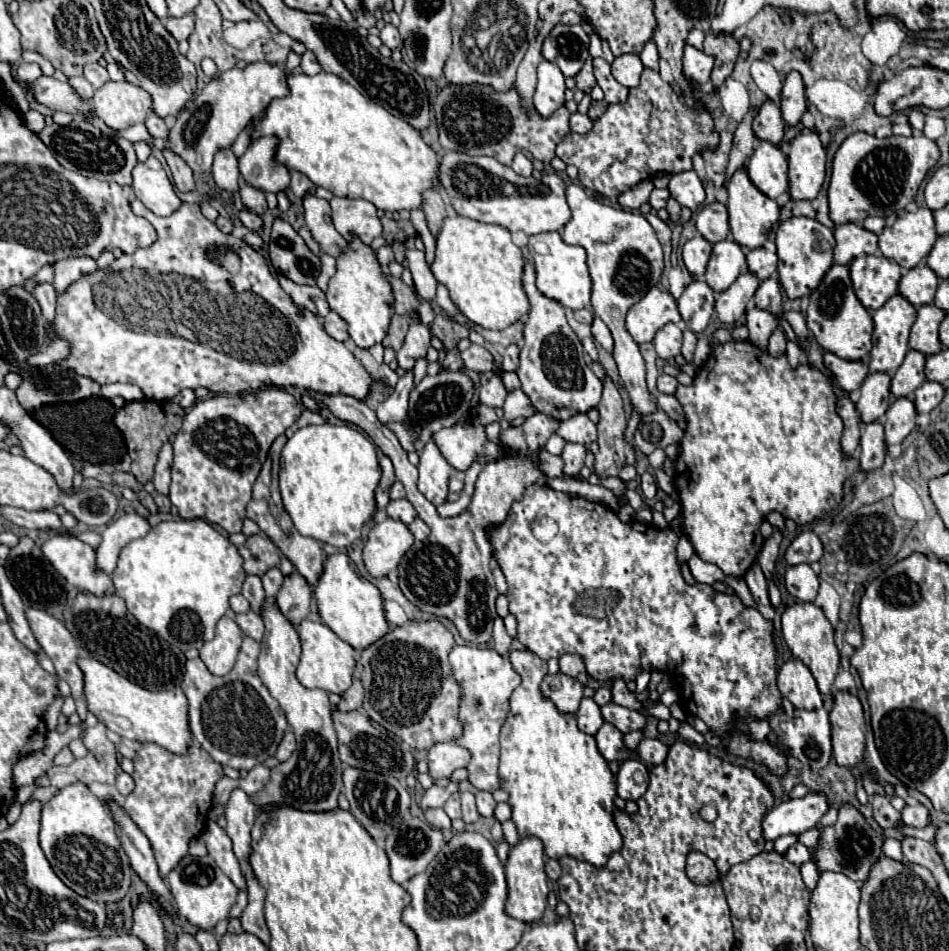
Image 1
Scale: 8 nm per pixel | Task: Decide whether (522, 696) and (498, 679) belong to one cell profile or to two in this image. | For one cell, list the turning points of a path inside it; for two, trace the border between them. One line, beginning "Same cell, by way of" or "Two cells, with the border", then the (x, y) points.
Two cells, with the border (498, 772), (500, 730), (510, 709), (510, 696), (521, 684), (521, 676), (513, 669), (509, 658), (506, 657)

